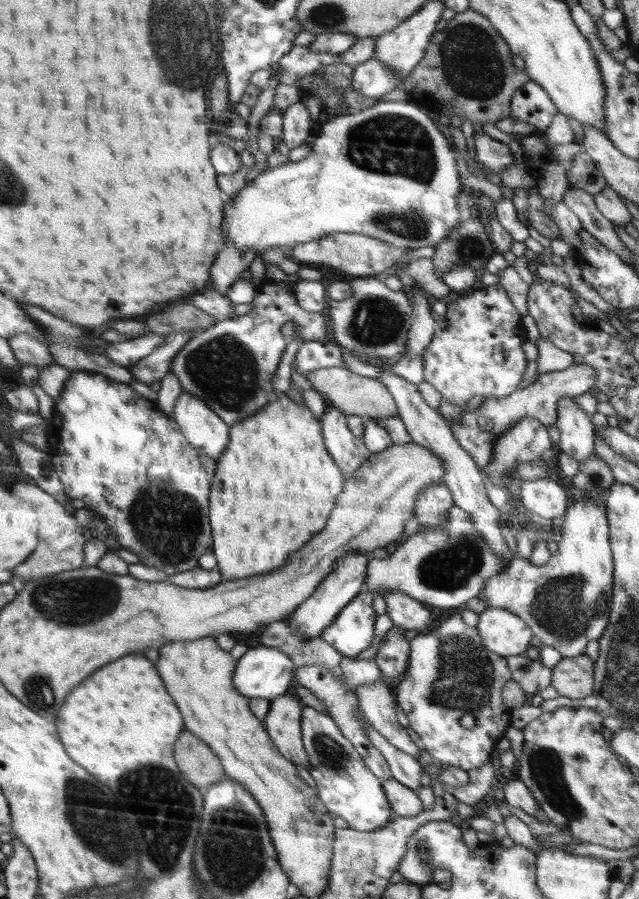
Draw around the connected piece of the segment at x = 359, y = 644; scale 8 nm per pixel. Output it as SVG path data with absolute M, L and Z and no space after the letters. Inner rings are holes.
M361 590L328 626L320 638L331 644L340 654L357 656L371 646L378 617L373 609L375 594Z

